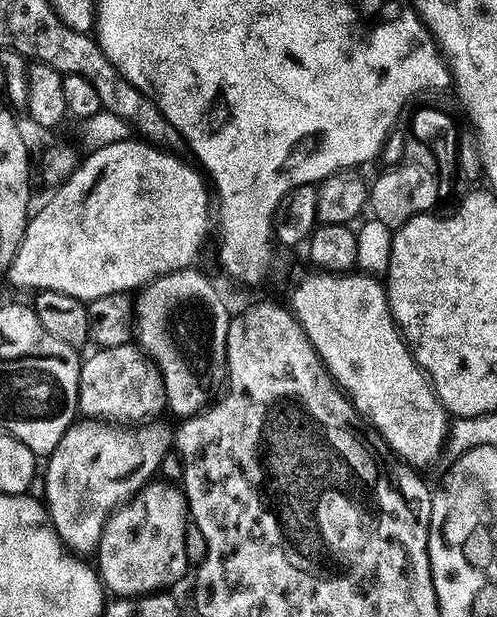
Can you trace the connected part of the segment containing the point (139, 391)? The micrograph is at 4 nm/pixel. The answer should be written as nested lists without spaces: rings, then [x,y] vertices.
[[[115,344],[105,345],[104,350],[97,352],[93,358],[85,357],[80,368],[80,405],[79,413],[85,415],[87,410],[108,410],[121,405],[130,406],[137,415],[159,415],[159,410],[165,409],[165,394],[163,376],[156,362],[152,360],[141,349],[139,345],[134,346],[114,346]]]

